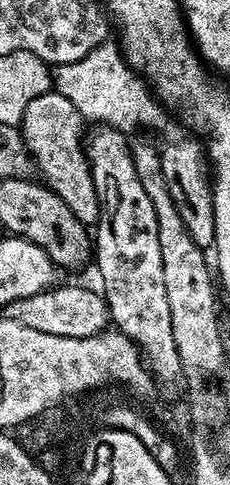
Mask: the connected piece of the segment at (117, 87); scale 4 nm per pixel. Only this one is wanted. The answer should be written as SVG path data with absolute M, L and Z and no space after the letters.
M114 40L105 41L79 61L54 66L51 85L54 92L70 100L88 122L91 120L92 123L112 125L126 135L147 127L151 131L163 133L166 144L185 139L184 126L161 105L148 82L130 68L120 44Z

